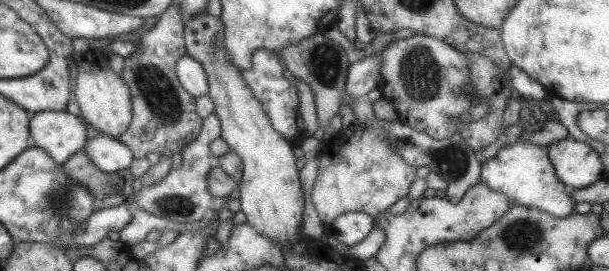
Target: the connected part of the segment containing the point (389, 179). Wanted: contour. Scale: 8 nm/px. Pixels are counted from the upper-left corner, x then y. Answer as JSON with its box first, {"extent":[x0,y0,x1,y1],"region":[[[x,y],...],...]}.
{"extent":[311,125,416,225],"region":[[[360,125],[351,130],[340,129],[323,142],[318,159],[311,203],[324,225],[345,212],[364,212],[375,218],[397,200],[407,197],[409,187],[416,179],[416,167],[405,165],[399,154],[389,146],[381,128]]]}

